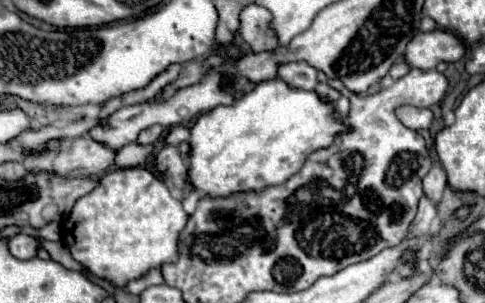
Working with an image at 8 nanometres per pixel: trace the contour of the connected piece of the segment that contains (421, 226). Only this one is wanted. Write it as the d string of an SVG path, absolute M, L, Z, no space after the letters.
M422 196L420 208L418 208L418 214L416 214L416 220L412 222L408 234L430 234L432 222L436 220L436 214L438 214L436 204L428 196Z

